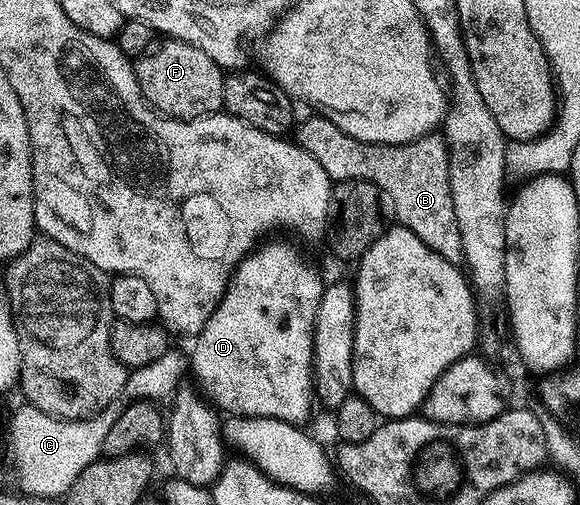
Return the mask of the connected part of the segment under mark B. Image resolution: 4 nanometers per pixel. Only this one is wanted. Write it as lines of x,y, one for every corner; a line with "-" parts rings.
311,114
311,117
302,124
303,121
297,128
299,147
305,149
309,154
313,154
313,158
317,158
321,170
325,170
325,174
329,174
332,182
341,180
368,180
373,182
378,186
380,193
385,194
389,204
389,199
391,199
391,204
395,207
395,216
399,219
396,221
402,227
413,230
413,234
417,234
417,238
421,238
421,242
425,242
425,246
429,246
429,250
441,254
441,258
445,258
449,263
456,266
464,263
463,238
459,233
453,208
453,194
451,193
453,156
446,143
440,137
438,140
438,135
423,136
422,139
414,140
411,144
370,144
345,134
345,130
333,126
333,122
329,122
324,116
318,114

